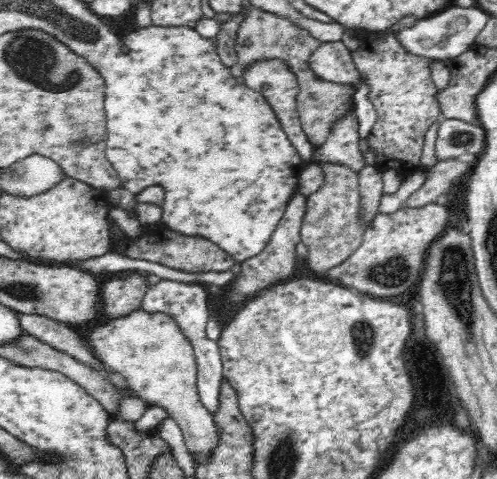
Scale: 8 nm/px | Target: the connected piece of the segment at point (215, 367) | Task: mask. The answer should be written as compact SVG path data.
M161 279L159 283L149 287L141 309L145 309L147 313L163 311L163 313L171 315L179 323L183 335L187 335L187 339L191 339L191 345L193 345L195 357L197 357L197 365L199 365L199 373L197 373L199 401L211 413L215 413L217 407L219 407L219 387L221 387L221 379L223 379L223 359L221 359L221 351L219 351L219 341L209 339L209 335L207 335L207 321L209 321L211 311L213 311L211 303L213 303L211 293L207 291L207 285L203 285L203 283L179 281L179 279Z

